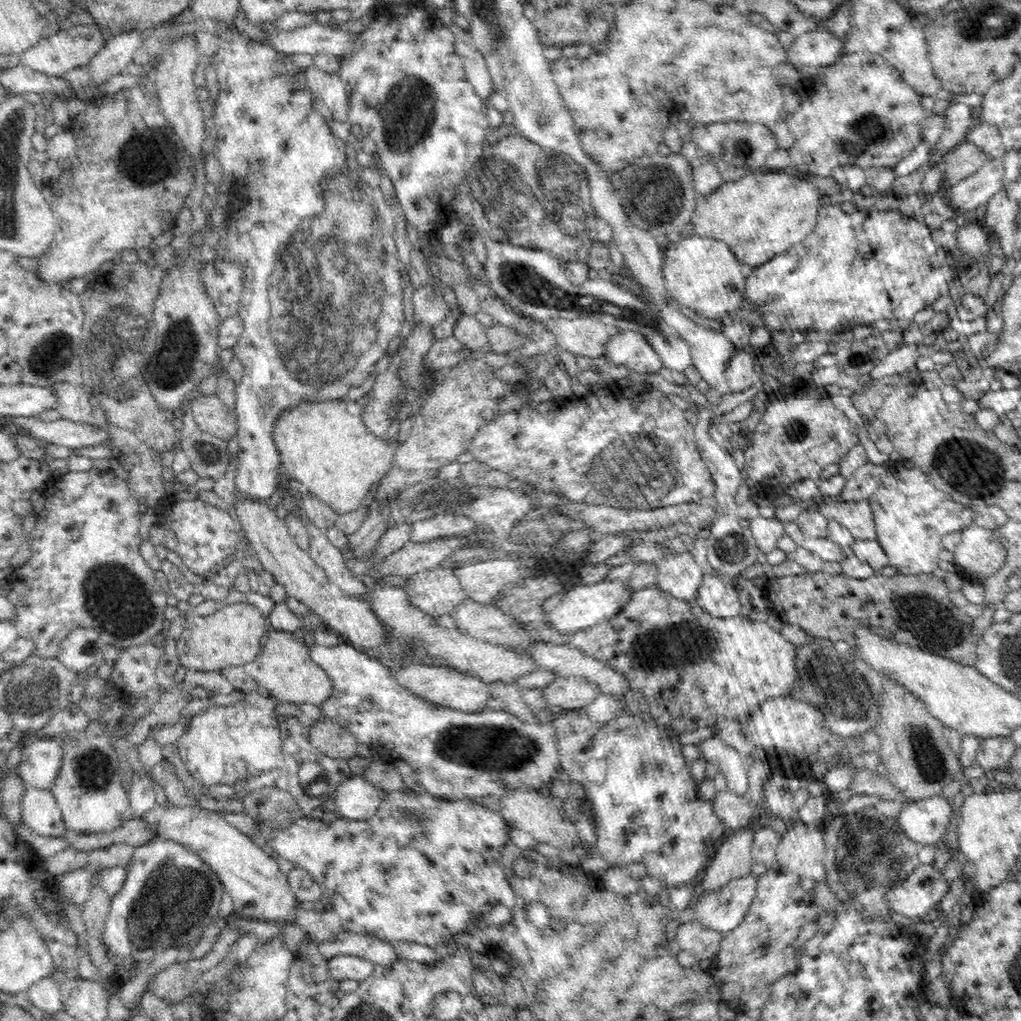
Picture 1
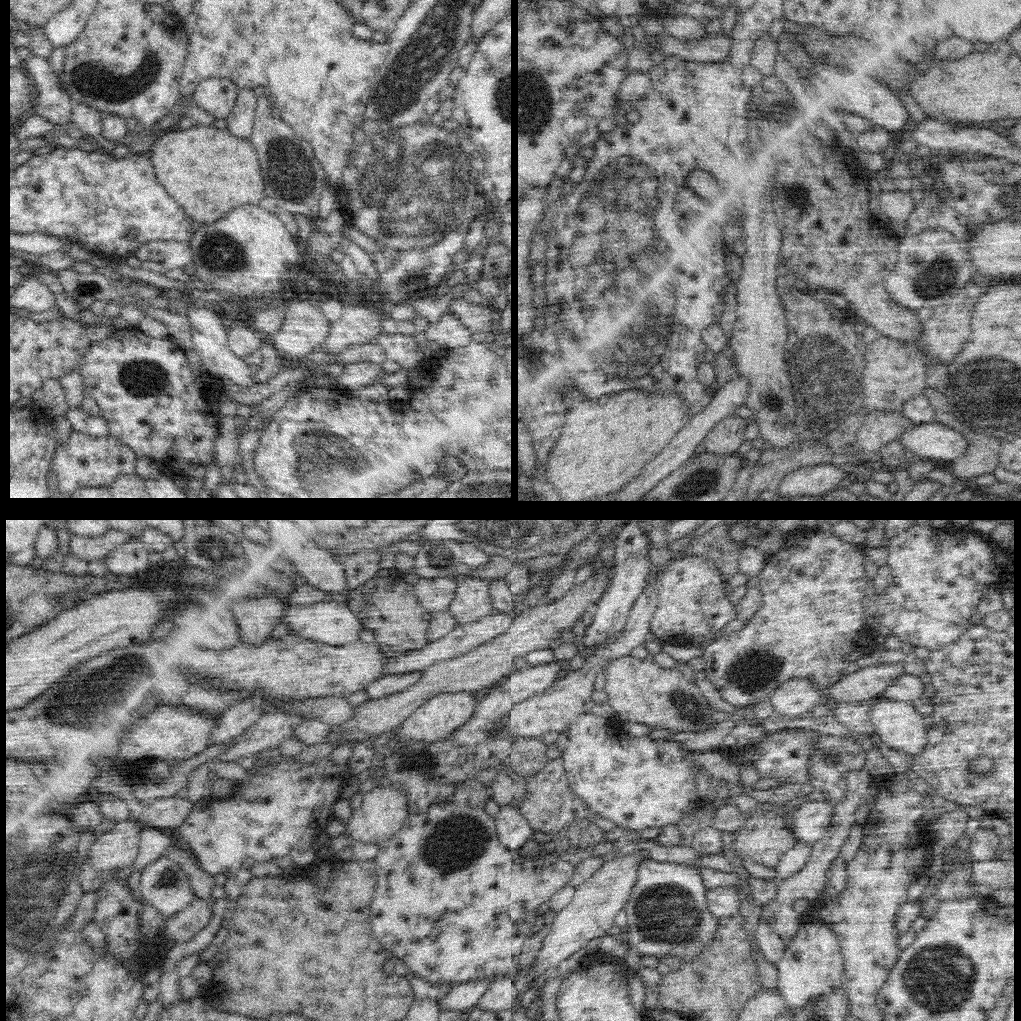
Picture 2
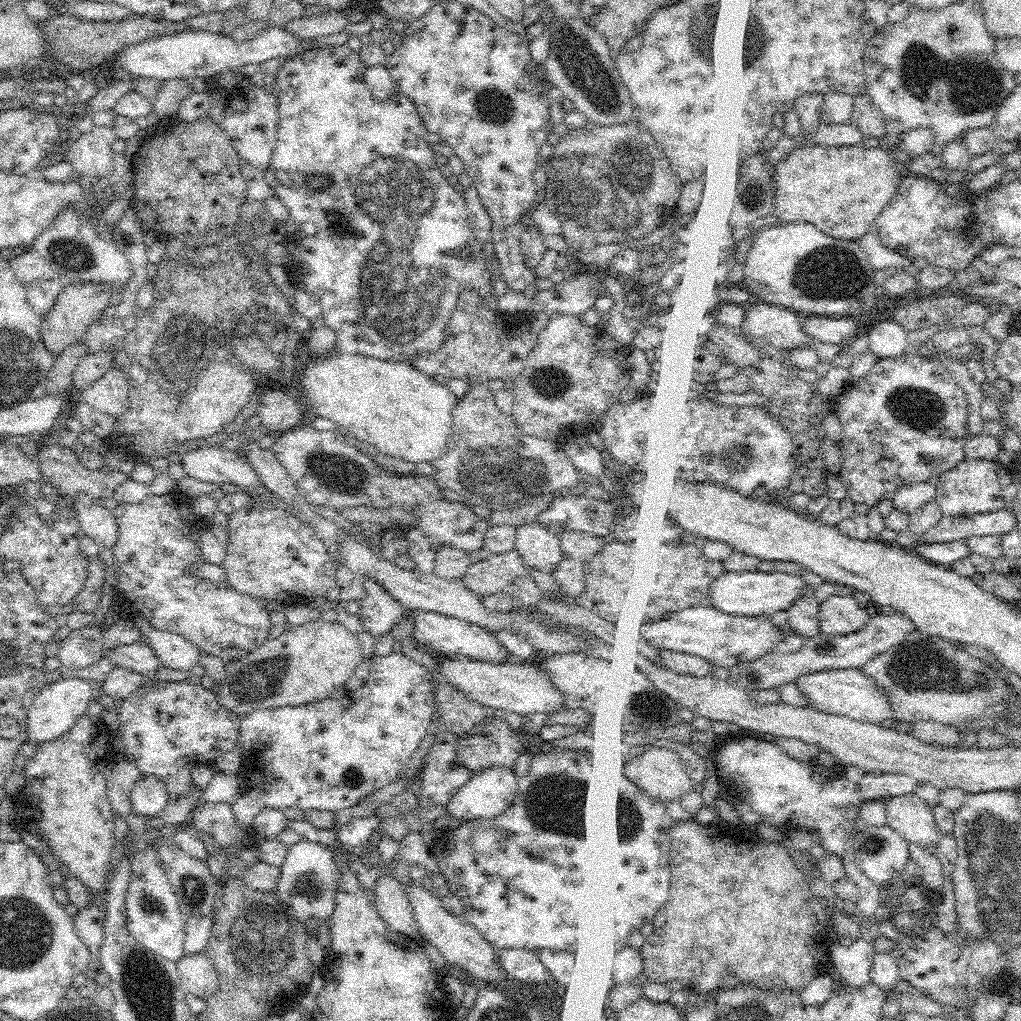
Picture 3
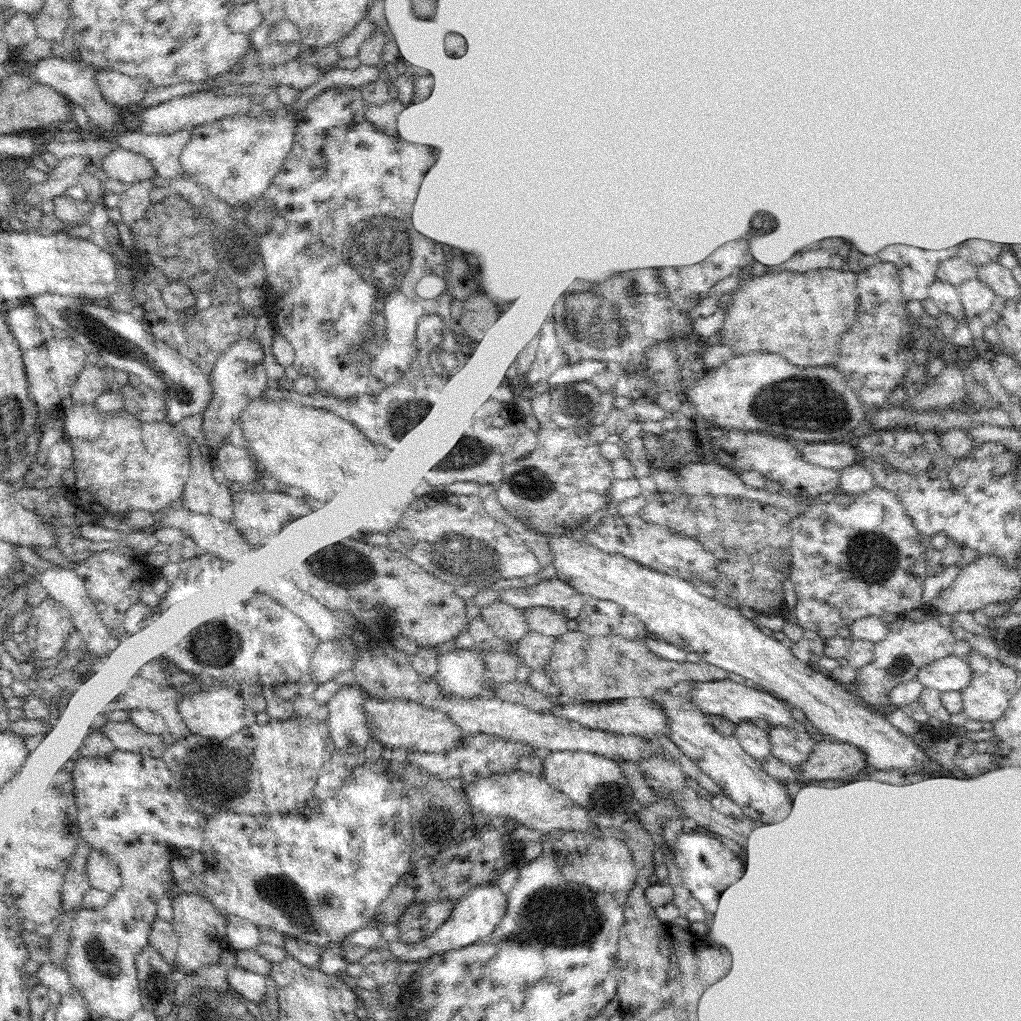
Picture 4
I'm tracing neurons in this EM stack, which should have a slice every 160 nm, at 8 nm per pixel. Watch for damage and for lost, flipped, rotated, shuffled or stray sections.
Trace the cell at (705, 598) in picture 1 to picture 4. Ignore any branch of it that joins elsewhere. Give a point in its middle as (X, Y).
(792, 749)

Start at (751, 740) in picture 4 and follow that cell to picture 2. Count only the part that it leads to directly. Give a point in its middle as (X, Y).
(255, 619)

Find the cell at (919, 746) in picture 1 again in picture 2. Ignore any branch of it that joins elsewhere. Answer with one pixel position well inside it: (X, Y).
(11, 783)

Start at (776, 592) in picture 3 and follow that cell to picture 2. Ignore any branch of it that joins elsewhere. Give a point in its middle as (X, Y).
(327, 622)

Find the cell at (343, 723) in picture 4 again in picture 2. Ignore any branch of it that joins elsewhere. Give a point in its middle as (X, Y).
(615, 603)

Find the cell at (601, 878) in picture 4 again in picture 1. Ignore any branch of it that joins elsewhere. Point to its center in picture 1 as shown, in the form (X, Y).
(527, 810)

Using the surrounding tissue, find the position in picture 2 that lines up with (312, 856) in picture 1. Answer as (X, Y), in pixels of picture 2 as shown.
(545, 887)

